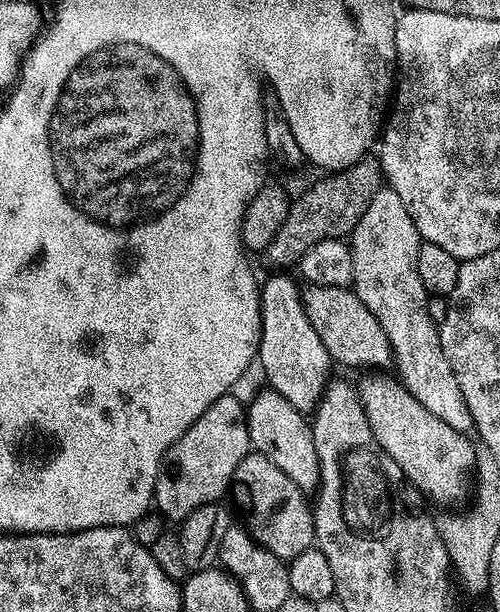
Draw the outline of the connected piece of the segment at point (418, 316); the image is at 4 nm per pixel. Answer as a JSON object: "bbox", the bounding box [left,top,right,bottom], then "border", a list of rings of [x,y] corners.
{"bbox":[348,188,474,432],"border":[[[389,188],[378,190],[376,196],[372,196],[372,204],[368,204],[364,216],[360,216],[353,234],[348,238],[354,273],[352,289],[356,296],[360,296],[360,300],[364,300],[364,308],[368,308],[368,312],[372,312],[376,320],[380,320],[380,328],[384,328],[390,347],[394,349],[394,362],[398,366],[397,377],[406,390],[412,392],[416,400],[426,403],[428,412],[440,416],[444,424],[470,432],[474,430],[474,421],[468,412],[464,392],[460,392],[460,384],[456,384],[452,364],[448,364],[448,356],[444,356],[444,348],[438,335],[439,325],[428,314],[428,295],[424,284],[420,284],[420,272],[416,272],[416,256],[422,243],[421,236],[416,232],[416,224],[412,224],[412,216],[408,216],[408,208],[404,208],[400,196],[396,196],[396,192]]]}

